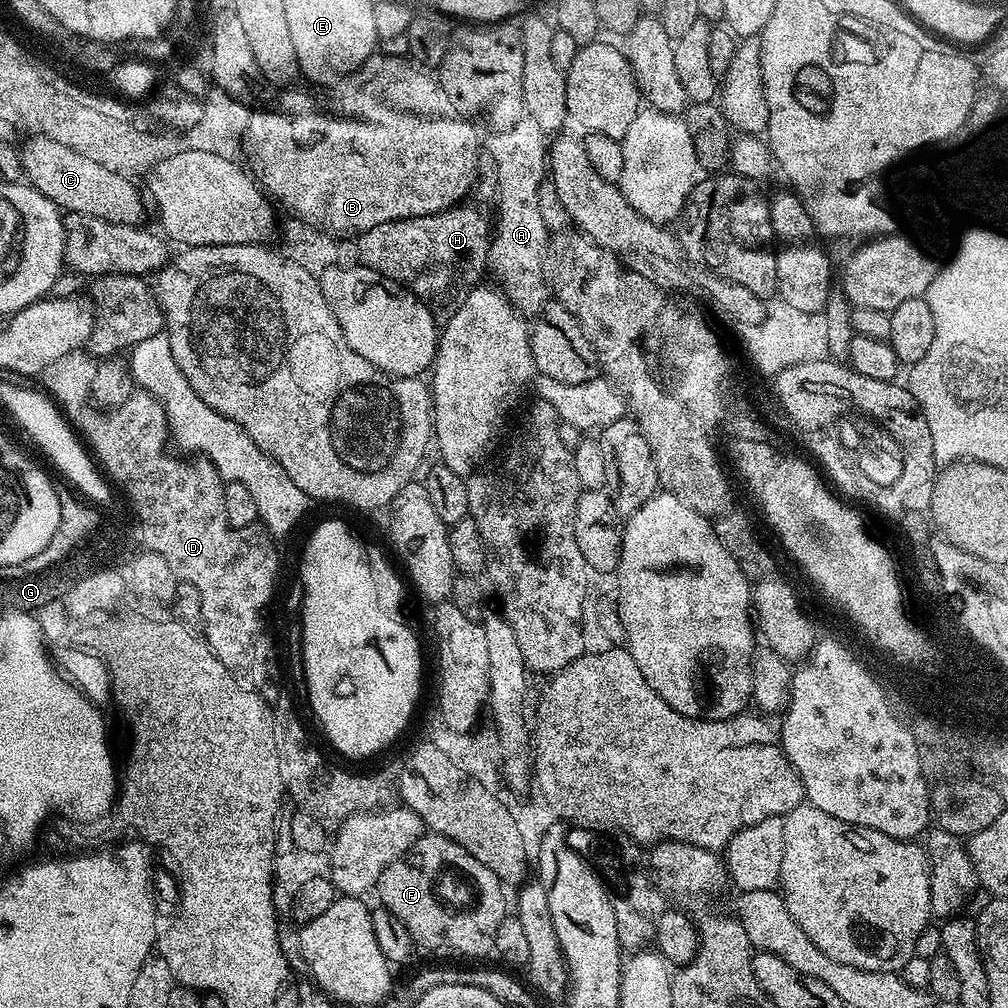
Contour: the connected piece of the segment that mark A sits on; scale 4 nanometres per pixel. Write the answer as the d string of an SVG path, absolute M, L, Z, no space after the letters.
M531 118L519 120L514 126L501 128L491 133L492 141L487 141L486 152L496 163L496 188L500 191L500 218L494 224L494 235L488 245L488 268L497 276L499 287L503 288L513 304L525 314L539 313L550 300L550 280L544 277L544 256L548 252L548 224L540 209L540 187L546 184L550 172L550 140Z

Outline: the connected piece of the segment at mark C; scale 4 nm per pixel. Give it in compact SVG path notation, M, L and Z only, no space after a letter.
M32 134L32 137L30 137L29 140L25 142L24 148L22 144L22 147L19 149L19 154L20 161L24 167L23 179L27 181L31 187L37 188L37 190L41 192L44 197L46 197L50 202L54 202L56 207L63 210L65 213L77 212L77 217L80 218L91 218L93 220L104 220L106 222L114 222L115 224L130 224L133 226L139 225L141 221L143 221L140 219L142 219L144 216L144 204L146 208L145 197L142 195L141 189L139 192L139 190L136 189L130 181L128 181L131 179L129 179L125 173L115 172L114 170L106 170L106 166L98 166L98 162L93 162L91 158L86 158L82 154L78 154L74 150L70 150L70 146L62 146L62 142L54 142L49 136L42 136L39 134Z

